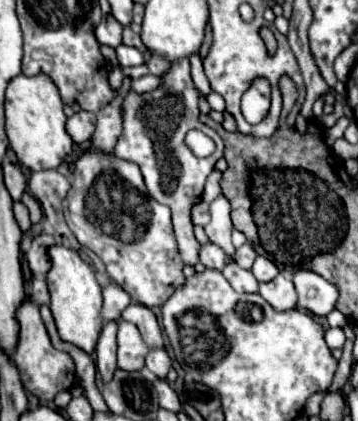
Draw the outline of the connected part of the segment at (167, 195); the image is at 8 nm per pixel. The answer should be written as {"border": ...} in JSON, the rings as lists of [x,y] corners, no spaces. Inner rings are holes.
{"border":[[[189,59],[171,63],[169,71],[163,75],[161,89],[139,95],[137,99],[123,99],[123,133],[113,155],[139,165],[149,195],[157,203],[167,205],[173,213],[173,227],[183,263],[197,265],[201,245],[193,235],[191,207],[201,201],[205,179],[215,169],[215,163],[223,157],[223,139],[211,127],[199,121],[199,91],[191,81]],[[191,129],[199,129],[215,141],[217,149],[213,155],[207,159],[193,155],[193,151],[185,145],[185,135]]]}

